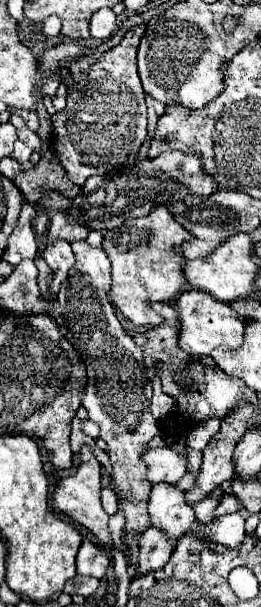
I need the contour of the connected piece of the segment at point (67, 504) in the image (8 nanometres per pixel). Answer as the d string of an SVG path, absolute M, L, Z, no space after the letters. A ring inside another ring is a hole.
M84 446L80 450L80 458L82 458L82 464L78 466L78 472L70 478L60 480L60 484L54 492L54 508L68 514L70 518L80 522L82 526L86 526L104 544L104 548L110 552L110 556L114 560L114 572L120 580L118 590L128 590L130 588L130 578L128 578L128 572L126 572L128 562L126 562L126 556L112 544L112 538L110 538L110 532L108 532L108 514L104 512L102 502L100 502L100 462L92 454L90 446Z

